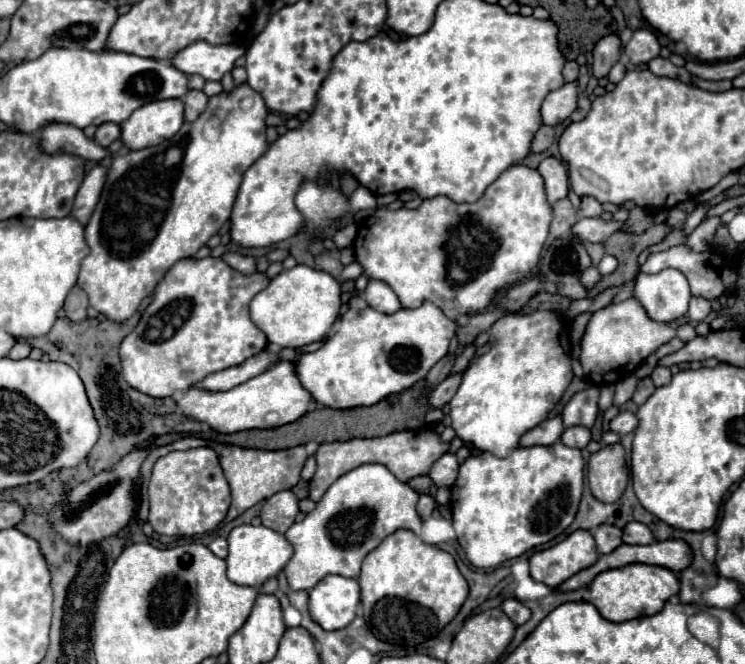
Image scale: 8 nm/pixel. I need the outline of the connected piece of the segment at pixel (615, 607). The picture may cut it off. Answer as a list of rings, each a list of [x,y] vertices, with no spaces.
[[[631,563],[627,567],[603,571],[589,583],[589,595],[591,595],[589,601],[597,607],[597,611],[605,619],[615,623],[655,615],[663,609],[667,599],[677,593],[679,593],[679,577],[673,571],[643,563]]]

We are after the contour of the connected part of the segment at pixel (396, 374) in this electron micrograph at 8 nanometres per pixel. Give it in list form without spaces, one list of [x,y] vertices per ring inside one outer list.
[[[357,295],[349,301],[339,331],[317,351],[301,355],[295,361],[295,371],[319,405],[347,409],[379,403],[379,399],[405,391],[425,379],[429,369],[447,355],[455,329],[455,321],[447,319],[433,303],[385,315],[371,309],[367,301]]]

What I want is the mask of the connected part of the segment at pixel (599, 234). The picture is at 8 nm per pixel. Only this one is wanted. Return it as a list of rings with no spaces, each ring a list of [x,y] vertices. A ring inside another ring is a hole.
[[[579,219],[571,233],[579,235],[583,241],[591,241],[591,243],[603,243],[609,235],[613,235],[615,231],[621,231],[625,227],[625,221],[603,221],[603,219]]]

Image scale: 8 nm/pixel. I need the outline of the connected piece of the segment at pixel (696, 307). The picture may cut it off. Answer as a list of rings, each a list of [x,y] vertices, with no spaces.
[[[693,297],[689,303],[689,319],[699,323],[711,313],[711,303],[705,297]]]

